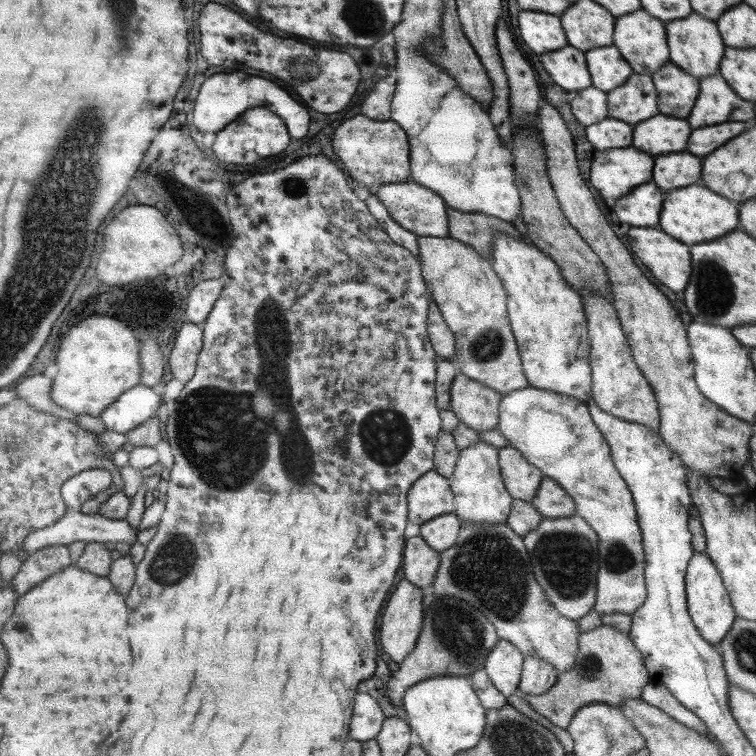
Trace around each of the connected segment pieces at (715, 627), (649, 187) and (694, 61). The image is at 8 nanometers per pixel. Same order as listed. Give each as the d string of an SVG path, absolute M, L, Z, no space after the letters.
M697 552L691 559L687 568L686 589L687 608L690 610L691 619L694 621L696 628L699 629L700 636L718 647L731 632L738 614L731 603L730 593L723 583L723 578L720 577L719 570L711 557L705 552Z
M644 184L644 188L636 188L632 196L627 194L616 200L612 210L617 217L631 227L654 228L660 218L662 208L662 194L657 184Z
M692 14L684 20L668 22L668 44L671 51L670 62L679 65L681 69L699 80L720 73L721 63L728 47L719 32L719 27L716 28L716 24L698 14Z

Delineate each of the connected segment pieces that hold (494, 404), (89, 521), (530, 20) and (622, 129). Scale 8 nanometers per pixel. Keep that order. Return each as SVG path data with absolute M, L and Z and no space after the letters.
M458 373L451 386L451 410L472 430L494 430L499 424L499 404L503 393Z
M74 509L68 510L67 514L63 516L58 522L40 529L38 531L31 532L26 538L24 544L25 552L29 555L35 553L40 548L48 545L68 545L72 542L85 542L85 543L100 543L106 542L118 543L127 542L132 545L137 541L139 529L135 529L124 520L110 520L106 518L102 513L96 514L82 514L82 511L75 511Z
M521 10L519 27L522 40L539 56L569 45L562 18L557 15L543 11Z
M611 116L585 129L588 142L595 150L606 151L632 146L632 126L620 120L612 120Z

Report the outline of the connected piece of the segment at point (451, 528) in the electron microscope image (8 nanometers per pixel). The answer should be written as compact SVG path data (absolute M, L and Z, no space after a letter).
M454 512L429 520L421 527L420 536L438 552L446 551L458 542L462 521Z

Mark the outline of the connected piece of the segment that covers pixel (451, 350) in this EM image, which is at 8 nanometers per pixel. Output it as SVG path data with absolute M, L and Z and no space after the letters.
M430 302L430 309L428 309L427 332L441 360L454 362L453 358L457 354L457 340L434 302Z

